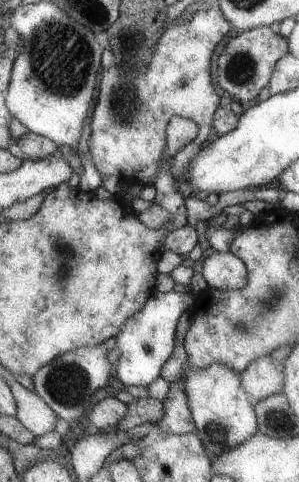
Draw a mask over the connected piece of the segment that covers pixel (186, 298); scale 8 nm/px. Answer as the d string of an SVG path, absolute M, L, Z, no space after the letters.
M157 293L143 305L143 309L123 323L119 335L115 337L117 351L121 353L115 375L125 387L149 387L155 379L159 379L163 365L171 355L175 355L177 323L183 313L191 313L197 297L199 295L195 293Z

